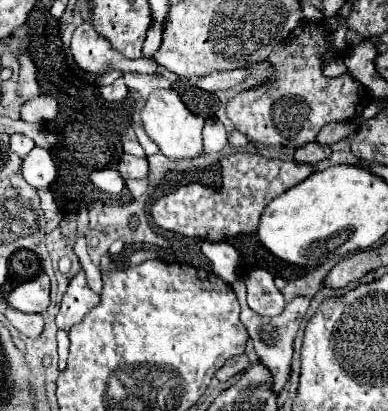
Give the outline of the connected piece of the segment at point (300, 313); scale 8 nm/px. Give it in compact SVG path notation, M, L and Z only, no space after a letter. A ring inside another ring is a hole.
M239 279L231 284L234 293L238 299L240 305L240 321L244 323L244 327L248 329L248 335L250 339L254 341L254 351L258 355L258 361L272 373L272 393L280 395L286 381L288 381L288 375L290 375L290 363L292 363L292 343L294 343L294 337L298 333L298 327L300 327L300 321L304 319L306 311L308 311L308 305L310 301L306 297L296 297L292 299L286 309L272 317L270 319L270 327L272 329L266 329L266 317L260 317L258 313L252 313L252 309L247 304L246 286L243 279Z

